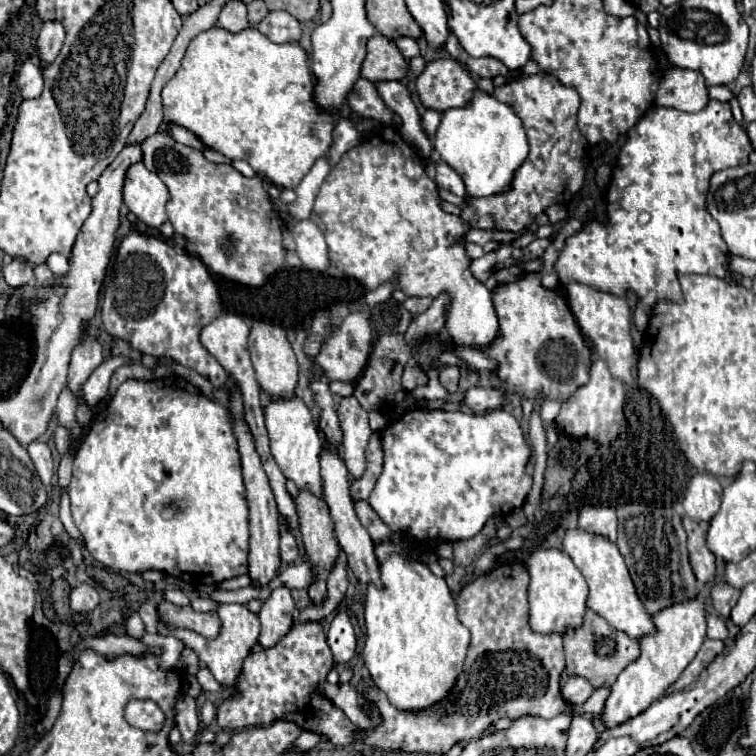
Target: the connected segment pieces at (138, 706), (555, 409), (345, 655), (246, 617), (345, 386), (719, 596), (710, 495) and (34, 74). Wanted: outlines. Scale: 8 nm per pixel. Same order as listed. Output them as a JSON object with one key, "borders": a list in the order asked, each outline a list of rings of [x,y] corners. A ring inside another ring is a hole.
{"borders":[[[[131,700],[125,708],[125,718],[131,726],[141,730],[161,730],[165,722],[165,714],[151,700]]],[[[545,400],[541,404],[541,420],[545,428],[555,420],[555,416],[559,414],[559,408],[561,408],[561,402],[555,402],[555,400]]],[[[345,612],[335,614],[327,632],[327,644],[335,664],[347,664],[355,656],[355,632]]],[[[221,604],[217,608],[217,614],[221,618],[223,628],[221,628],[219,636],[213,638],[213,640],[207,640],[207,638],[203,638],[199,634],[193,634],[191,630],[181,630],[181,628],[179,630],[169,630],[169,628],[165,628],[163,622],[159,622],[159,632],[161,634],[173,634],[173,636],[177,636],[185,646],[189,646],[199,656],[199,660],[203,660],[207,664],[207,668],[213,672],[215,680],[221,684],[221,688],[233,688],[237,684],[237,678],[239,678],[241,670],[243,670],[245,658],[251,654],[253,646],[257,644],[259,630],[261,630],[259,616],[253,614],[253,612],[249,612],[241,604]]],[[[333,381],[330,383],[329,388],[334,395],[341,397],[348,397],[353,395],[354,385],[349,382]]],[[[717,582],[713,588],[711,588],[711,600],[713,600],[713,606],[715,610],[719,612],[719,616],[727,618],[731,608],[735,606],[735,602],[739,600],[739,590],[729,586],[727,582]]],[[[695,474],[687,486],[683,508],[695,522],[709,522],[721,506],[723,486],[713,474]]],[[[27,56],[21,70],[19,70],[19,92],[25,100],[29,98],[39,98],[43,92],[43,78],[39,68],[31,62],[31,58]]]]}

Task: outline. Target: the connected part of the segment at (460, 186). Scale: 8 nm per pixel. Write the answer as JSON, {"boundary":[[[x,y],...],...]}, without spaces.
{"boundary":[[[437,162],[435,182],[443,190],[449,190],[449,192],[453,192],[457,196],[465,196],[465,184],[463,184],[461,176],[451,166],[447,166],[445,162]]]}

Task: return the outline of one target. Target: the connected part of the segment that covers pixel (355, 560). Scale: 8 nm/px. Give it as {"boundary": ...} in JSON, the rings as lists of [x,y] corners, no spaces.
{"boundary":[[[325,446],[323,454],[321,454],[321,476],[323,476],[323,490],[325,490],[325,502],[331,510],[331,518],[335,522],[335,538],[339,542],[339,546],[345,550],[347,554],[347,562],[349,568],[353,570],[353,574],[357,576],[357,580],[361,584],[375,584],[377,588],[383,588],[381,584],[381,576],[379,576],[379,562],[377,556],[373,552],[373,540],[367,534],[367,530],[363,528],[363,524],[359,522],[355,510],[353,510],[353,500],[349,496],[349,480],[347,480],[347,468],[345,462],[339,454],[331,454]]]}

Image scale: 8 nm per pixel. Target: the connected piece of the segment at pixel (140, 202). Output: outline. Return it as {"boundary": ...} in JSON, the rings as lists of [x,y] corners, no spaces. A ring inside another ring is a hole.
{"boundary":[[[135,162],[127,168],[123,200],[139,220],[153,228],[159,228],[167,220],[165,206],[169,200],[169,190],[157,174],[143,166],[143,162]]]}

